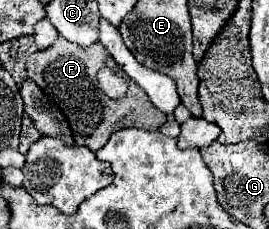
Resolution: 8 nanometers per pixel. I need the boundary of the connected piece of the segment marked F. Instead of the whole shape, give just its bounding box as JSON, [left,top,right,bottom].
[26,37,167,151]

